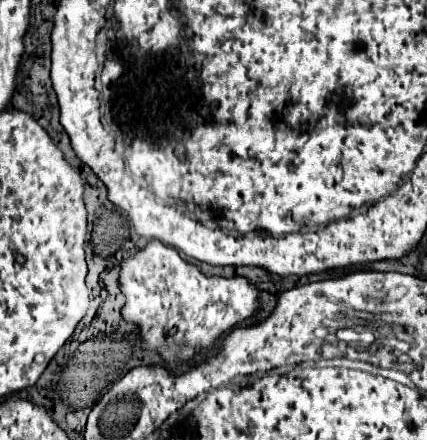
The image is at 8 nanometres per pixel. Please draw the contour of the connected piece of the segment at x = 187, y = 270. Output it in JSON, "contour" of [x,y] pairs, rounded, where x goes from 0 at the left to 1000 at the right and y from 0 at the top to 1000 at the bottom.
{"contour":[[[351,550],[337,568],[286,591],[281,607],[281,659],[295,673],[295,691],[286,700],[286,723],[295,732],[323,736],[337,791],[370,795],[379,805],[384,823],[398,832],[407,832],[412,823],[436,823],[436,818],[454,814],[464,800],[496,795],[520,755],[548,745],[557,732],[576,727],[576,723],[585,723],[609,695],[604,664],[576,632],[478,627],[464,614],[464,605],[426,591],[407,564],[393,564],[379,550]]]}

